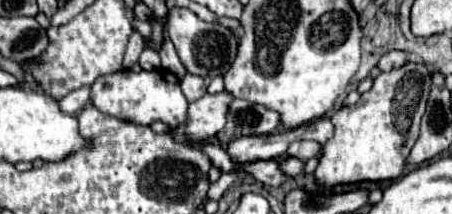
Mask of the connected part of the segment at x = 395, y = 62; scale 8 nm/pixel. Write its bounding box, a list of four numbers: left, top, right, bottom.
[379,51,407,71]

